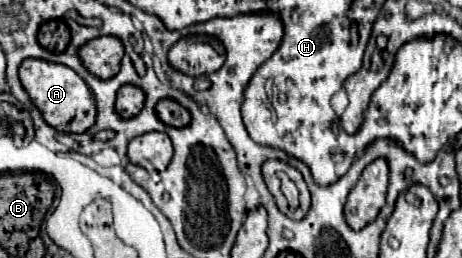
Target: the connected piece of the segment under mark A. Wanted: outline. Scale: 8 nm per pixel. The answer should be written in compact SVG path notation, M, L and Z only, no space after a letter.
M24 59L20 65L20 81L32 103L40 109L44 121L62 133L84 133L96 121L96 99L86 81L70 67L44 59Z

